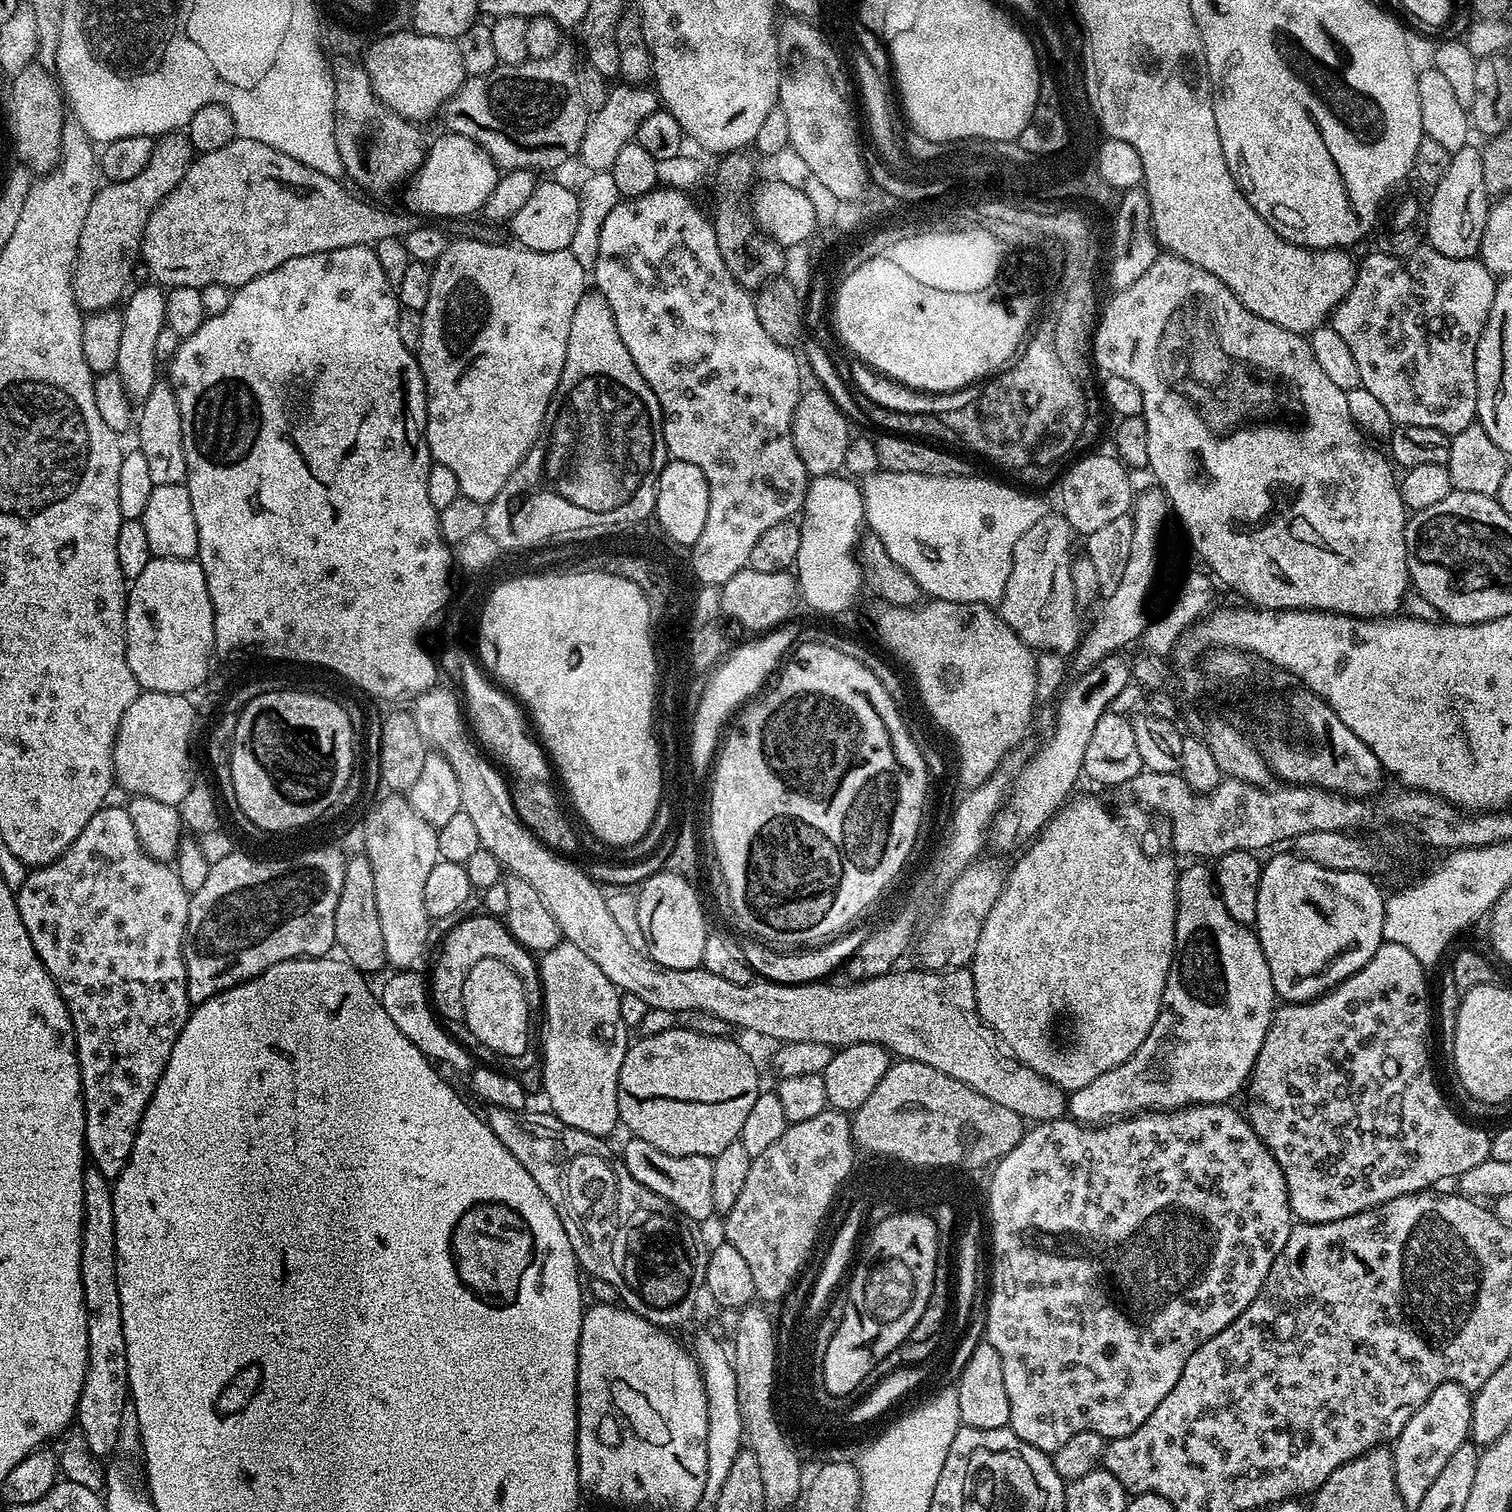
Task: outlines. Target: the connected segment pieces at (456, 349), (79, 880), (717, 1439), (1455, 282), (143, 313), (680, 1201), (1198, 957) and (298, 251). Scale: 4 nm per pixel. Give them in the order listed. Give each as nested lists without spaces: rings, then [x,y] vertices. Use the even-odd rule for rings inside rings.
[[[471,238],[453,239],[449,243],[442,258],[438,258],[432,268],[430,302],[426,302],[422,313],[424,317],[422,342],[418,353],[420,372],[424,375],[424,390],[428,393],[428,422],[424,425],[424,437],[428,439],[428,450],[432,453],[435,463],[447,466],[458,478],[460,495],[474,498],[482,505],[491,502],[498,494],[498,490],[502,490],[502,486],[506,486],[508,479],[517,475],[516,467],[523,462],[524,455],[526,455],[526,460],[529,453],[533,451],[531,448],[535,446],[540,431],[542,431],[541,436],[545,431],[546,421],[549,419],[550,409],[554,404],[556,387],[562,374],[562,366],[566,362],[566,346],[570,338],[570,320],[574,318],[574,306],[578,306],[578,302],[586,290],[586,284],[584,284],[586,270],[578,264],[578,258],[574,258],[574,254],[570,250],[535,252],[529,248],[504,243],[487,244]]]
[[[127,807],[99,808],[86,822],[82,834],[74,838],[71,846],[50,864],[33,867],[22,886],[16,892],[18,914],[22,918],[22,926],[26,926],[26,934],[30,934],[30,942],[34,942],[34,950],[38,958],[52,975],[52,980],[58,986],[62,998],[72,1015],[72,1025],[76,1035],[76,1057],[80,1063],[80,1086],[84,1098],[84,1142],[91,1167],[109,1178],[122,1174],[128,1165],[128,1159],[134,1146],[134,1138],[140,1129],[146,1106],[154,1094],[160,1081],[160,1075],[166,1070],[166,1062],[170,1058],[170,1050],[174,1050],[174,1042],[178,1042],[178,1034],[182,1034],[182,1026],[186,1026],[190,1005],[188,1002],[188,975],[184,965],[184,946],[188,930],[188,902],[190,893],[182,886],[175,867],[171,863],[156,860],[148,855],[140,845],[135,832],[135,822],[128,813]]]
[[[712,1343],[703,1346],[704,1357],[698,1360],[700,1371],[710,1369],[706,1377],[704,1389],[708,1394],[708,1457],[706,1458],[706,1490],[704,1500],[714,1502],[718,1498],[718,1490],[722,1490],[722,1482],[726,1482],[726,1474],[730,1474],[730,1466],[734,1466],[733,1455],[736,1453],[738,1434],[744,1433],[744,1422],[739,1417],[738,1402],[741,1400],[735,1390],[735,1376],[729,1372],[728,1356],[723,1347],[715,1347]]]
[[[1421,246],[1403,258],[1389,256],[1387,251],[1380,250],[1380,252],[1370,253],[1364,261],[1362,259],[1359,261],[1353,288],[1332,312],[1330,325],[1332,324],[1333,330],[1340,335],[1341,342],[1348,347],[1348,352],[1352,355],[1356,376],[1360,379],[1358,380],[1359,387],[1374,394],[1374,398],[1382,402],[1383,409],[1390,414],[1393,425],[1433,427],[1442,432],[1455,434],[1466,430],[1466,426],[1470,426],[1476,420],[1476,347],[1480,341],[1486,318],[1490,314],[1490,306],[1494,306],[1497,283],[1497,277],[1479,258],[1470,260],[1450,258],[1431,246]]]
[[[148,282],[145,288],[138,289],[132,297],[130,296],[127,297],[128,305],[122,308],[122,339],[118,346],[118,362],[114,370],[122,378],[122,386],[129,400],[143,402],[158,379],[156,343],[160,341],[160,331],[166,326],[164,322],[165,293],[155,283]]]
[[[635,1138],[629,1141],[624,1148],[622,1168],[631,1179],[658,1194],[665,1202],[671,1204],[679,1215],[686,1216],[693,1222],[713,1219],[714,1170],[709,1157],[675,1156],[658,1150],[658,1146],[650,1146],[650,1142],[642,1142]]]
[[[1192,862],[1192,865],[1188,869],[1181,871],[1176,877],[1176,954],[1172,957],[1172,965],[1168,971],[1168,977],[1166,978],[1166,990],[1164,991],[1164,997],[1162,998],[1162,1007],[1160,1007],[1160,1013],[1158,1018],[1154,1022],[1154,1026],[1150,1030],[1150,1034],[1146,1034],[1146,1038],[1142,1042],[1142,1046],[1138,1046],[1138,1050],[1134,1050],[1134,1054],[1130,1058],[1126,1058],[1126,1062],[1122,1062],[1118,1066],[1114,1066],[1114,1070],[1106,1070],[1106,1074],[1098,1074],[1098,1078],[1094,1078],[1094,1082],[1086,1082],[1086,1086],[1082,1086],[1079,1090],[1071,1093],[1066,1100],[1066,1112],[1069,1117],[1073,1120],[1078,1120],[1088,1124],[1095,1122],[1105,1121],[1107,1118],[1118,1118],[1123,1114],[1130,1114],[1139,1110],[1146,1110],[1149,1108],[1173,1108],[1179,1106],[1191,1106],[1194,1104],[1223,1104],[1225,1102],[1231,1101],[1231,1096],[1239,1090],[1240,1087],[1245,1087],[1246,1081],[1251,1077],[1252,1067],[1256,1065],[1256,1059],[1258,1058],[1258,1050],[1262,1050],[1262,1042],[1266,1038],[1266,1030],[1270,1026],[1272,1021],[1272,1014],[1276,1011],[1278,1007],[1278,997],[1276,991],[1274,990],[1274,982],[1270,978],[1270,966],[1266,962],[1264,957],[1264,951],[1260,945],[1260,939],[1256,937],[1255,931],[1251,927],[1234,922],[1234,918],[1230,918],[1230,914],[1226,914],[1226,906],[1222,906],[1222,898],[1220,893],[1216,891],[1214,884],[1214,872],[1211,867],[1208,868],[1204,862]]]
[[[237,138],[230,141],[226,146],[222,146],[222,150],[199,153],[193,159],[190,170],[186,170],[186,178],[182,178],[182,182],[178,182],[178,186],[174,186],[172,193],[150,214],[150,218],[144,227],[144,240],[140,244],[142,264],[145,264],[152,271],[153,277],[151,276],[151,279],[160,286],[167,286],[168,288],[194,286],[202,289],[211,284],[221,284],[235,290],[242,287],[246,282],[282,266],[282,262],[290,262],[290,258],[302,258],[306,254],[329,252],[330,250],[338,250],[346,246],[358,246],[359,244],[372,246],[382,238],[394,238],[395,236],[403,238],[412,229],[406,222],[409,215],[407,211],[387,212],[384,208],[375,208],[374,205],[367,204],[366,201],[359,200],[356,196],[351,196],[340,183],[339,179],[322,174],[318,170],[314,170],[310,166],[274,150],[274,146],[266,146],[266,142],[258,142],[257,140]]]

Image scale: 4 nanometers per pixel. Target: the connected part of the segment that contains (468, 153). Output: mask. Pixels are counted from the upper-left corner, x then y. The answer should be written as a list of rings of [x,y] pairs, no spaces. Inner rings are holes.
[[[454,131],[447,135],[430,144],[414,184],[420,187],[420,204],[426,211],[436,216],[471,217],[479,213],[490,198],[498,179],[498,165],[481,144]]]

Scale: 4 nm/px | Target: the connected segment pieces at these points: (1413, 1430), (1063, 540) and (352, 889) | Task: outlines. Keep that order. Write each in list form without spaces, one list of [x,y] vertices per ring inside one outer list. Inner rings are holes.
[[[1440,1384],[1432,1391],[1430,1398],[1422,1402],[1414,1418],[1406,1422],[1402,1434],[1395,1437],[1390,1448],[1392,1466],[1396,1490],[1405,1509],[1416,1509],[1418,1502],[1422,1502],[1422,1497],[1426,1495],[1426,1490],[1430,1490],[1430,1482],[1434,1482],[1442,1466],[1446,1466],[1450,1454],[1454,1454],[1454,1450],[1469,1439],[1472,1430],[1472,1401],[1469,1389],[1460,1384]]]
[[[1063,515],[1041,516],[1016,545],[1010,549],[1012,565],[1008,577],[1002,580],[1002,595],[998,600],[1001,618],[1020,637],[1021,643],[1033,650],[1075,653],[1082,632],[1076,629],[1076,591],[1072,585],[1072,528]]]
[[[363,854],[349,855],[344,865],[342,894],[338,894],[338,910],[334,914],[334,934],[339,951],[345,952],[343,955],[353,968],[371,974],[385,967],[388,955],[382,940],[382,922],[378,918],[378,898],[374,898],[374,870]]]

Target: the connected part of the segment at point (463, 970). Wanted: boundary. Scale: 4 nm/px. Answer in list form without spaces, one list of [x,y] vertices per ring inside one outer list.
[[[475,914],[464,919],[450,929],[439,945],[440,953],[436,956],[436,965],[431,965],[430,975],[430,1003],[439,1019],[449,1025],[460,1024],[464,1018],[462,1006],[462,986],[466,986],[466,974],[474,962],[489,956],[504,960],[524,987],[529,1013],[539,1013],[544,1006],[544,985],[540,982],[540,969],[533,953],[524,948],[509,932],[507,923],[503,919],[487,914]]]

